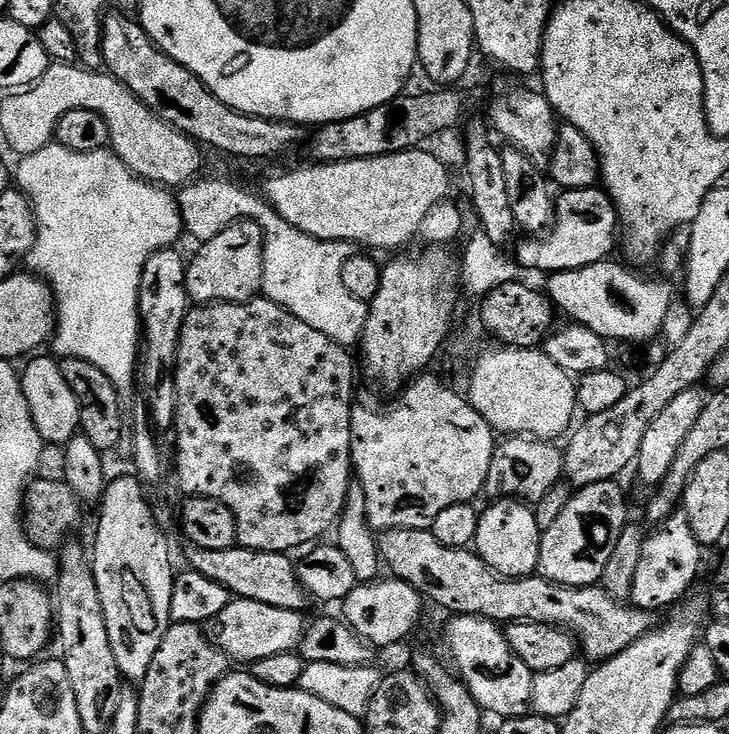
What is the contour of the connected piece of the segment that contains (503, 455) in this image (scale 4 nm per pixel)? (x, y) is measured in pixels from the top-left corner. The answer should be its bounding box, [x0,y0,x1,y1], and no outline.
[483,436,564,502]

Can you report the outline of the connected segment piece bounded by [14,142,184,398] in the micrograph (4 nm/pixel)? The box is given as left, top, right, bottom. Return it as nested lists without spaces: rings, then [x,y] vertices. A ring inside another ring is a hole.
[[[53,142],[34,154],[19,157],[18,163],[20,165],[14,168],[14,184],[17,189],[28,197],[29,202],[32,204],[37,226],[36,241],[26,259],[26,264],[32,267],[29,269],[35,275],[47,283],[56,297],[58,323],[54,333],[54,345],[56,344],[57,352],[55,352],[55,355],[60,358],[73,356],[74,358],[82,358],[86,362],[94,362],[94,366],[98,366],[114,382],[114,386],[121,397],[128,398],[128,396],[134,395],[135,392],[137,395],[138,357],[142,352],[142,325],[140,322],[140,303],[138,302],[142,270],[155,252],[161,252],[163,248],[173,247],[177,243],[175,240],[182,236],[184,223],[180,213],[179,199],[169,189],[159,184],[151,184],[149,180],[143,180],[141,176],[135,176],[116,157],[116,153],[111,150],[103,152],[75,152],[74,150],[66,150],[66,146]]]

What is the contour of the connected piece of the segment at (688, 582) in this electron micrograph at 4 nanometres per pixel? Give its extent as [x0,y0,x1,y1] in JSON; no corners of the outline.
[632,510,702,614]

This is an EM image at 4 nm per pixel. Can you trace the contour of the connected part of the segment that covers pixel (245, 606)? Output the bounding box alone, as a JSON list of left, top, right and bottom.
[203,598,305,666]

